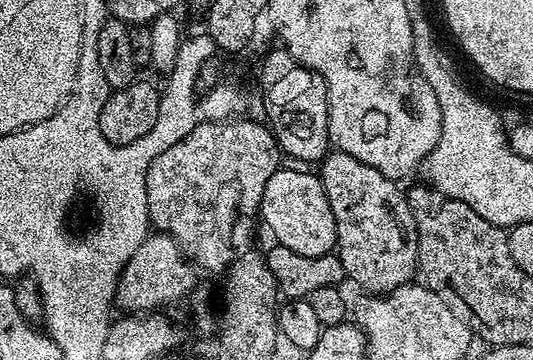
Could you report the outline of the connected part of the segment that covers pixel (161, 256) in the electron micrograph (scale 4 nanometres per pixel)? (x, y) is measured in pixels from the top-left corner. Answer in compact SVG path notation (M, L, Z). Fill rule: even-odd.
M159 231L149 235L142 243L134 257L126 263L117 283L115 304L121 305L121 310L132 315L144 315L149 311L160 311L163 305L179 299L183 293L188 293L195 283L196 277L192 274L193 266L180 249L180 244Z

